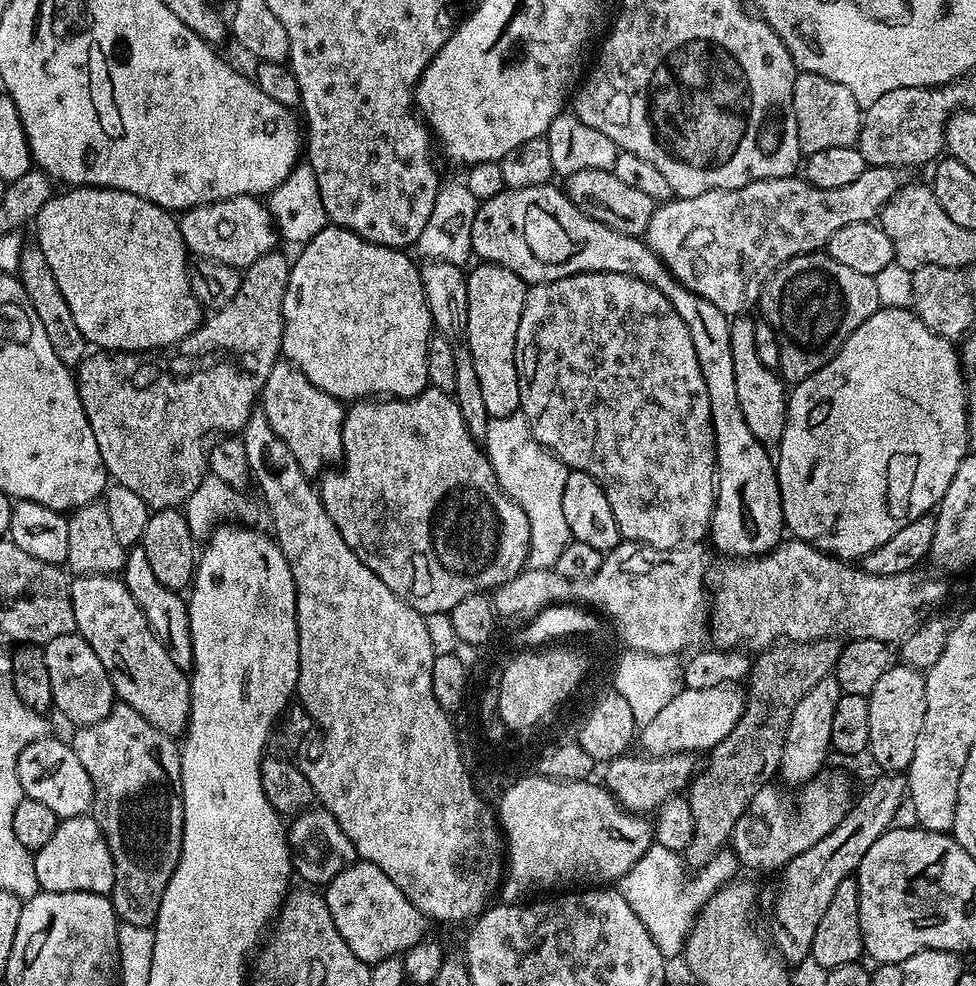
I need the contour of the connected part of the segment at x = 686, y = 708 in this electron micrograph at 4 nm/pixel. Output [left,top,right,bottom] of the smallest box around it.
[638,684,745,756]

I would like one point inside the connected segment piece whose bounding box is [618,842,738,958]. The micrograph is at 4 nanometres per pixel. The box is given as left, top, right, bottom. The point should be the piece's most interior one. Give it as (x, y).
(667, 903)

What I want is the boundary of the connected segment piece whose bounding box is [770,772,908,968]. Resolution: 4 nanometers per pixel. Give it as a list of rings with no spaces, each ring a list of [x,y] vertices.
[[[889,772],[877,777],[861,796],[859,793],[855,797],[852,808],[842,818],[842,822],[814,846],[794,857],[783,873],[784,881],[780,884],[776,905],[772,908],[776,925],[772,928],[772,936],[770,932],[770,940],[789,967],[795,968],[809,959],[814,933],[818,930],[818,922],[822,922],[822,914],[826,914],[826,906],[830,906],[834,898],[834,890],[838,890],[840,883],[859,869],[862,858],[866,858],[866,850],[870,850],[870,846],[874,846],[874,842],[878,842],[878,838],[882,838],[882,834],[897,823],[896,815],[903,804],[905,807],[907,775]]]

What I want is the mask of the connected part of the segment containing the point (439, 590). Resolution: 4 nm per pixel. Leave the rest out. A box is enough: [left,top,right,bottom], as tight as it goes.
[319,386,530,616]

